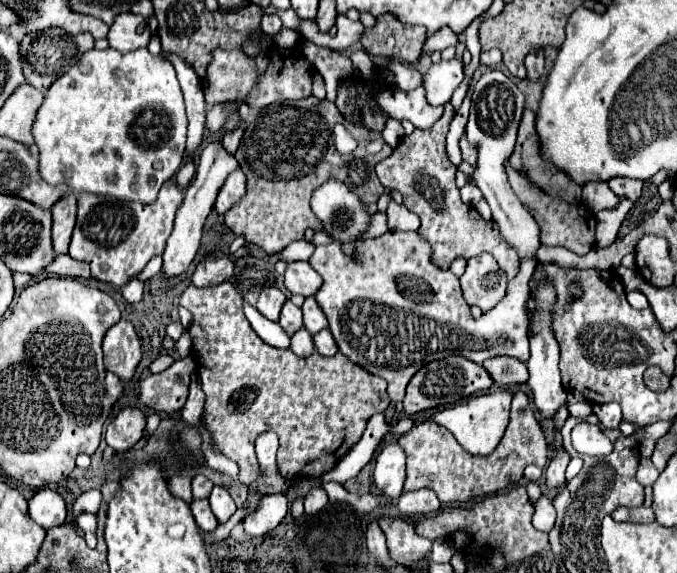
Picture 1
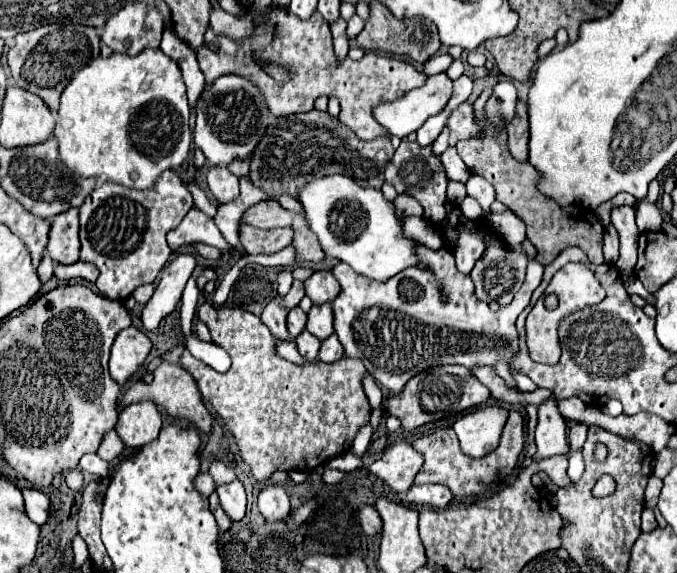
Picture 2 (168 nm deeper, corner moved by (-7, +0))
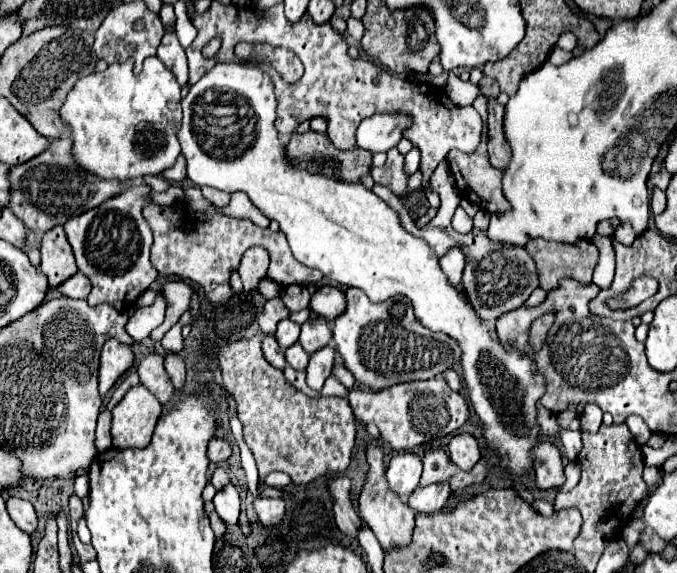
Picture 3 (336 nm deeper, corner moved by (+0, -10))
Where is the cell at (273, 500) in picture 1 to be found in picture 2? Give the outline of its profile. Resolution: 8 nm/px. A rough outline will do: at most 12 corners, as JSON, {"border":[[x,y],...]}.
{"border":[[268,484],[258,496],[266,522],[290,514],[290,500],[280,484]]}

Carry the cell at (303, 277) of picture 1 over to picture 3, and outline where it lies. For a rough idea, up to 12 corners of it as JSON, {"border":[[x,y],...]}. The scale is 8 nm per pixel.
{"border":[[321,286],[309,308],[333,320],[345,310],[345,294],[335,286]]}

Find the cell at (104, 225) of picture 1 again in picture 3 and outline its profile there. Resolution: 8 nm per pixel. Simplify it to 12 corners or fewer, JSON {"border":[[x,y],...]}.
{"border":[[139,182],[65,222],[91,306],[125,312],[157,278]]}

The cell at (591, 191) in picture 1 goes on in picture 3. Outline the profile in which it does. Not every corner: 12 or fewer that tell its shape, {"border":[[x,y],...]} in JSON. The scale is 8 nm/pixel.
{"border":[[619,224],[613,240],[631,246],[637,234],[629,224]]}

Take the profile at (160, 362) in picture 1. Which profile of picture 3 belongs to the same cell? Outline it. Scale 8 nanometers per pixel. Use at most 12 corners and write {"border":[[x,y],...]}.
{"border":[[131,388],[113,408],[113,448],[145,448],[159,400]]}

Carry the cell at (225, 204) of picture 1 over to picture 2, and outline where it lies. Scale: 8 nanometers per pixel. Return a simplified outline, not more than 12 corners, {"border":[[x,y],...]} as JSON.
{"border":[[224,166],[210,168],[208,188],[218,202],[240,194],[238,178]]}

